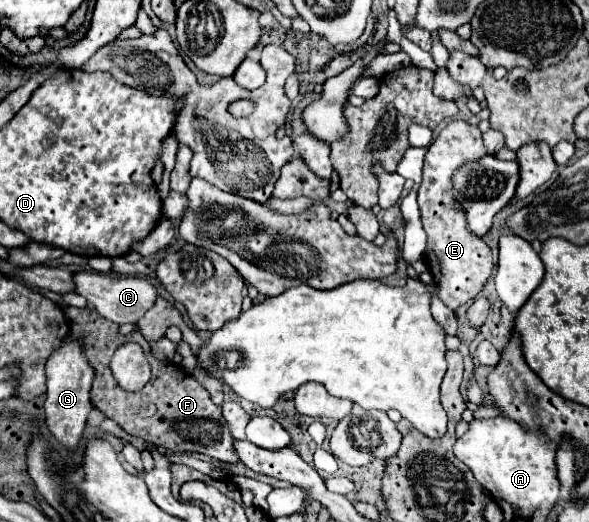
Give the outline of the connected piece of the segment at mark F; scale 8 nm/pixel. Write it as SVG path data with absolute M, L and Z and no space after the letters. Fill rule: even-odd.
M67 307L65 309L65 319L71 321L71 333L85 337L85 353L89 363L95 367L97 375L93 381L93 389L91 389L91 403L109 419L113 419L119 427L123 427L129 435L141 437L147 443L153 443L155 447L169 451L169 453L203 453L209 455L217 461L223 463L237 463L239 457L233 451L233 437L229 433L229 427L225 425L225 419L221 415L221 407L217 407L211 397L209 391L205 387L201 387L189 373L183 371L183 367L175 365L173 361L161 361L157 357L153 357L153 351L149 347L149 343L145 341L145 337L141 333L129 333L129 335L121 335L119 327L113 327L113 333L107 341L99 341L99 321L103 321L103 317L93 311L93 309L77 309L77 307ZM127 341L135 341L143 347L151 369L153 369L153 377L151 381L137 393L127 393L123 391L109 369L109 359L115 353L115 349Z

